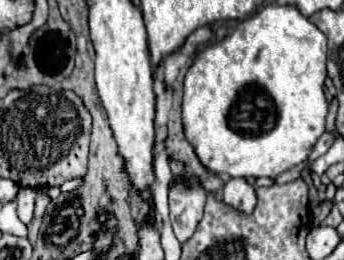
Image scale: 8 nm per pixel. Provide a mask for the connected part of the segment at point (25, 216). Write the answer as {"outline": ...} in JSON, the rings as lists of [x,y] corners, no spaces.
{"outline":[[[21,188],[17,196],[17,214],[23,224],[29,224],[33,218],[35,208],[35,190],[33,188]]]}

